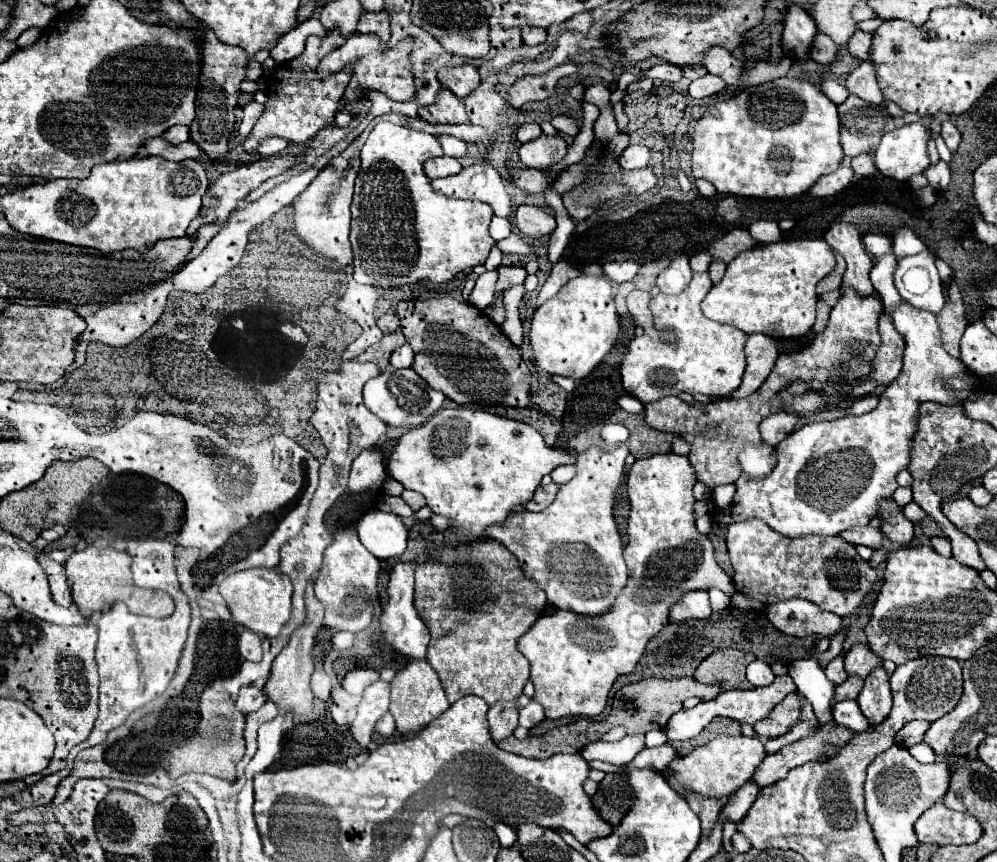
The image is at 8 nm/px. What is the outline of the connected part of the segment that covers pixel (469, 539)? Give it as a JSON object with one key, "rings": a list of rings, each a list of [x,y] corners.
{"rings":[[[455,407],[437,411],[427,423],[413,427],[403,437],[399,437],[397,445],[391,449],[387,471],[405,489],[421,493],[427,499],[427,507],[435,515],[447,517],[449,531],[457,535],[459,543],[471,545],[489,539],[485,529],[491,525],[503,525],[515,507],[531,501],[543,475],[549,475],[555,467],[565,463],[575,463],[575,455],[547,447],[541,433],[531,425],[485,411]]]}

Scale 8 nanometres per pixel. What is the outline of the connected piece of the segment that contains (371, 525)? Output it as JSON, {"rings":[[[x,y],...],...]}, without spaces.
{"rings":[[[369,513],[357,525],[359,541],[379,559],[399,557],[407,547],[407,527],[393,513]]]}

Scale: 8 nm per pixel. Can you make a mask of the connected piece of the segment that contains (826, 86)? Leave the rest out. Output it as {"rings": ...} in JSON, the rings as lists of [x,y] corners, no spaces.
{"rings":[[[823,81],[823,83],[821,83],[821,91],[823,91],[835,105],[841,105],[841,103],[849,97],[847,87],[841,85],[839,81]]]}

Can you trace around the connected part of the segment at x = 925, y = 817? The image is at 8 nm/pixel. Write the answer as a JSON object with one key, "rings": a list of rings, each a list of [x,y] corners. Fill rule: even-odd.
{"rings":[[[935,803],[917,819],[915,833],[917,833],[917,839],[927,845],[971,845],[981,837],[981,825],[969,813],[951,811],[943,803]]]}

